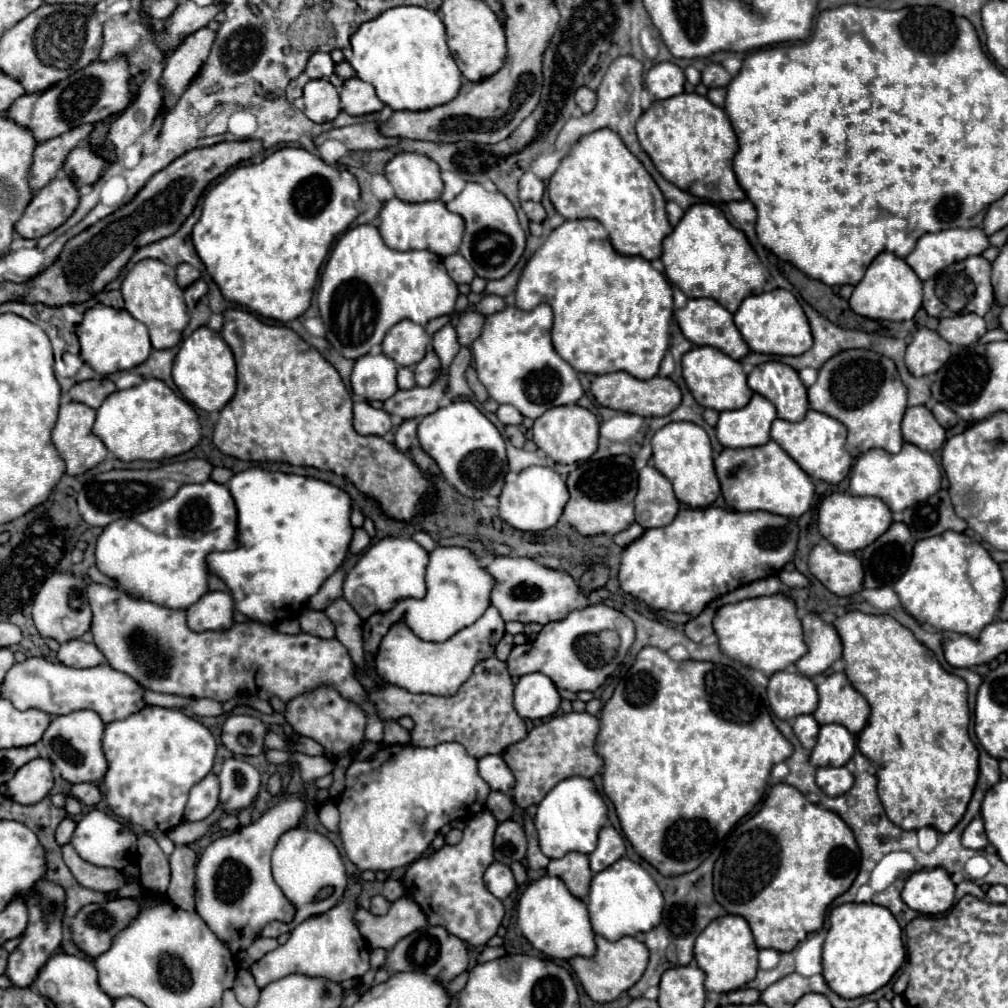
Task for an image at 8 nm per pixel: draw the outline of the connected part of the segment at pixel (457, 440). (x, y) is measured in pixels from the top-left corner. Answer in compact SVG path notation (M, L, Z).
M455 400L419 422L419 446L437 462L443 478L463 496L485 498L499 496L503 480L509 472L505 442L499 430L471 404L469 400Z

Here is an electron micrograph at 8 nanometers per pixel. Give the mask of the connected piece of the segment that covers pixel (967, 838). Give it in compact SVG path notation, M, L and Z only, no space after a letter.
M977 816L963 832L963 846L965 848L973 848L973 850L985 850L985 846L989 844L987 836L985 836L985 828L983 828L983 820Z

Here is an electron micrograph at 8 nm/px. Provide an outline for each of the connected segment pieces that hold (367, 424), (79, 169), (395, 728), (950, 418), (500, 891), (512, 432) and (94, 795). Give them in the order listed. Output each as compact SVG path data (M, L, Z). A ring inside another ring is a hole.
M357 402L353 428L363 436L383 436L391 430L391 416L385 410L371 408L367 402Z
M81 142L77 148L73 148L63 164L63 174L69 176L75 184L75 188L91 186L103 170L103 160L89 148L87 142Z
M385 722L385 738L383 738L383 742L389 746L389 744L401 744L401 746L405 746L405 744L409 744L411 742L411 734L405 730L405 728L401 728L397 722Z
M935 404L935 406L933 406L933 416L937 418L937 422L939 422L943 428L953 428L953 426L959 422L957 414L955 414L951 408L945 408L945 404Z
M493 862L487 870L485 870L485 876L483 876L489 892L493 896L497 896L499 900L507 898L513 890L515 890L515 878L509 870L509 866L505 864L499 864L499 862Z
M507 426L507 428L505 428L505 434L507 434L507 438L509 438L509 442L511 442L513 446L523 448L525 436L523 436L523 432L521 432L519 426Z
M75 784L73 788L71 788L71 794L77 798L77 800L81 800L83 804L89 804L89 806L95 806L95 804L99 804L99 800L101 800L101 790L95 786L95 784Z

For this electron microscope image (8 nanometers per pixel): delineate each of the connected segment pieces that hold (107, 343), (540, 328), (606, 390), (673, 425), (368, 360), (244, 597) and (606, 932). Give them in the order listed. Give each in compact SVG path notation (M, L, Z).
M101 303L89 308L83 316L83 322L77 326L77 336L81 342L81 358L95 372L107 376L121 370L131 370L143 364L152 351L149 332L145 324L129 316L127 310L115 310Z
M539 304L533 310L505 306L485 318L481 336L471 344L475 370L489 396L499 404L515 406L527 418L539 418L549 408L577 404L583 396L583 386L577 372L565 362L551 344L553 310L549 304Z
M627 372L599 374L591 384L591 392L601 406L631 414L639 412L639 416L667 416L681 404L681 390L671 378L663 378L663 376L655 376L651 380L637 380Z
M669 422L665 428L655 432L651 446L655 468L673 484L675 496L681 504L691 508L705 508L717 500L721 486L713 468L713 448L707 432L701 426L689 422Z
M365 354L355 360L355 368L353 368L350 378L351 390L354 395L364 400L387 400L399 390L395 378L397 378L397 364L393 364L393 360L389 360L389 356Z
M259 466L235 474L227 482L227 488L237 504L241 546L229 552L211 552L207 556L207 564L221 580L225 580L235 600L235 608L241 614L259 622L287 618L287 608L299 610L303 604L307 604L307 598L315 596L321 584L345 560L353 538L353 526L349 520L351 496L343 488L337 488L317 478L273 472Z
M621 858L607 870L597 872L593 876L587 908L589 908L593 932L605 936L607 940L619 940L623 936L649 932L661 924L663 894L657 882L641 864L629 858Z

